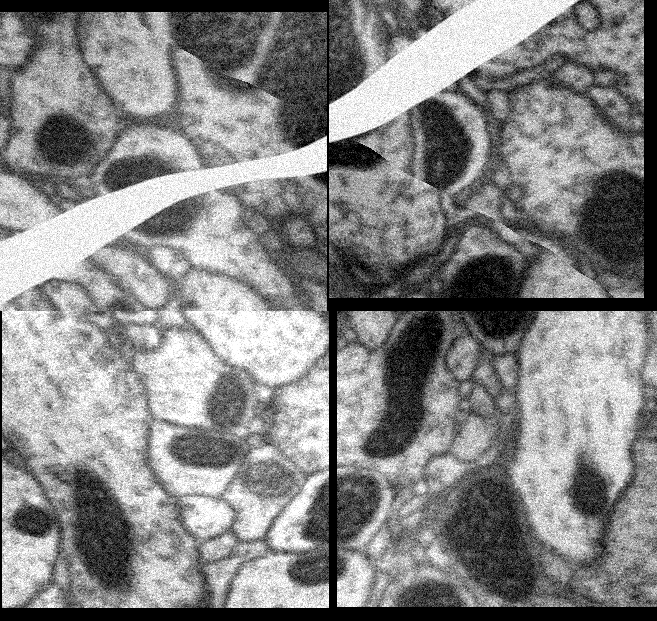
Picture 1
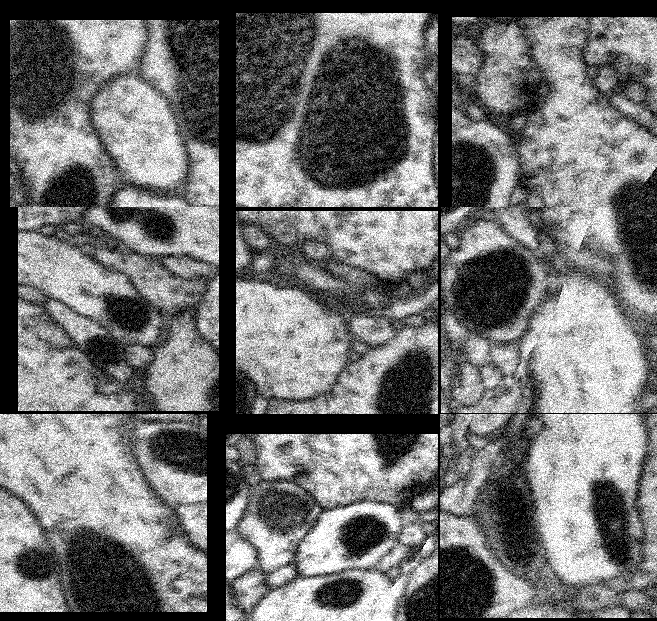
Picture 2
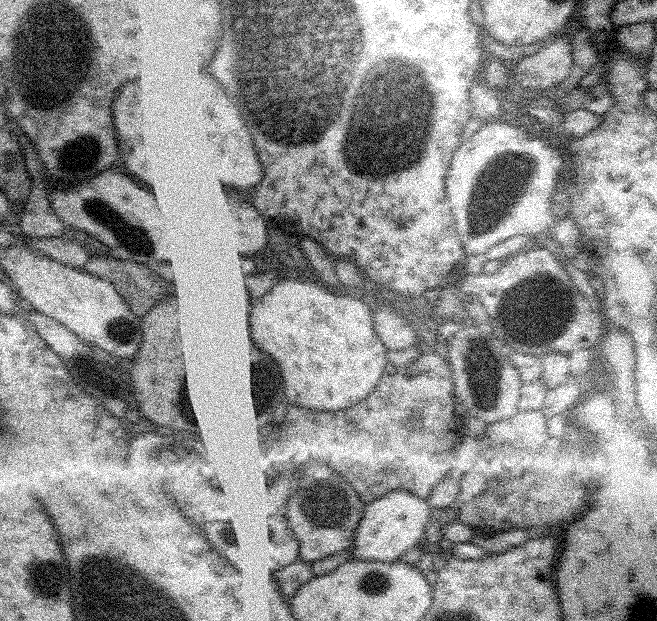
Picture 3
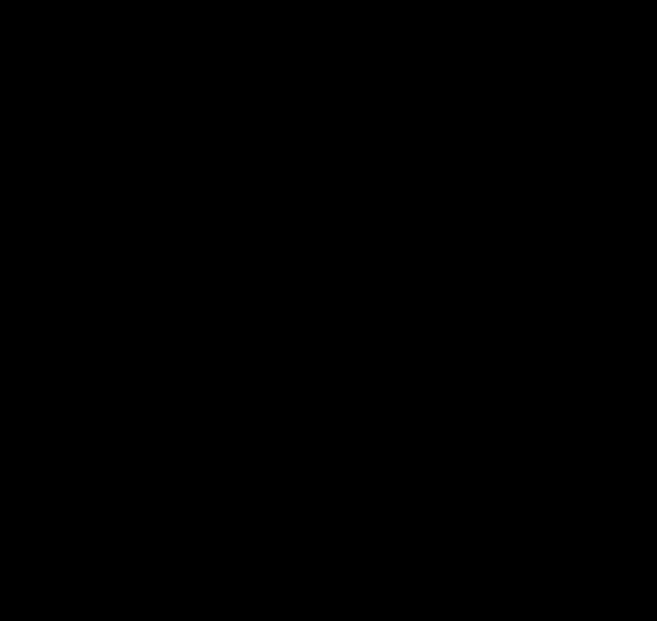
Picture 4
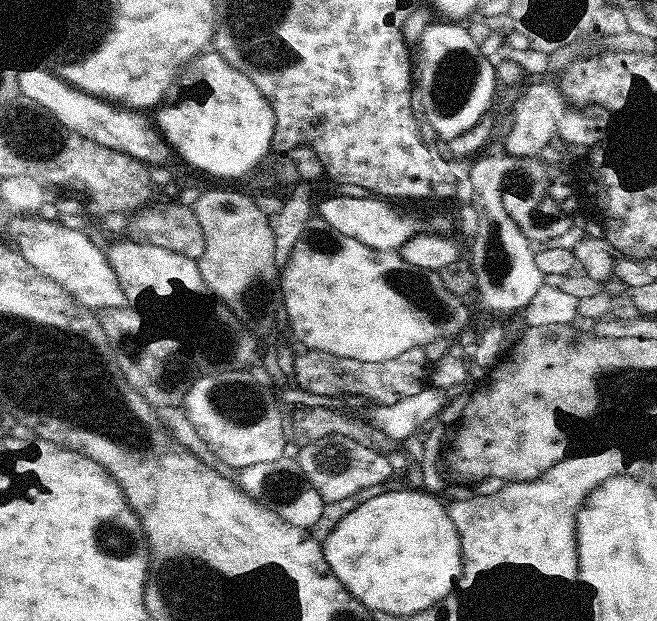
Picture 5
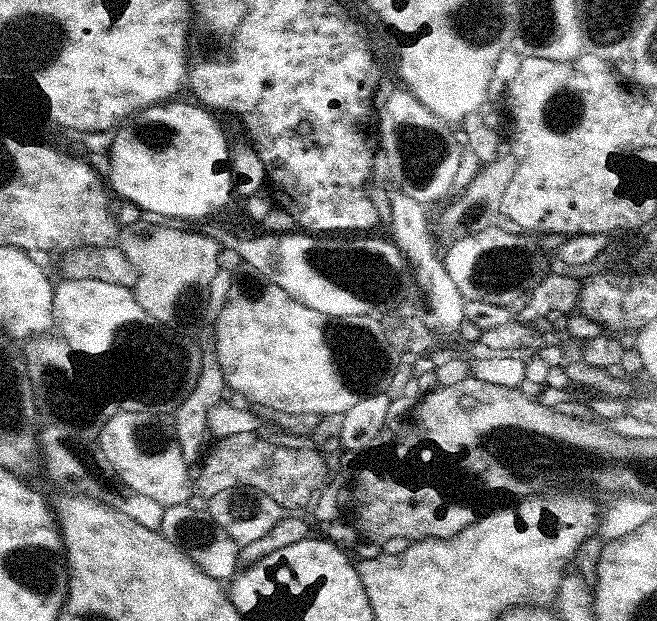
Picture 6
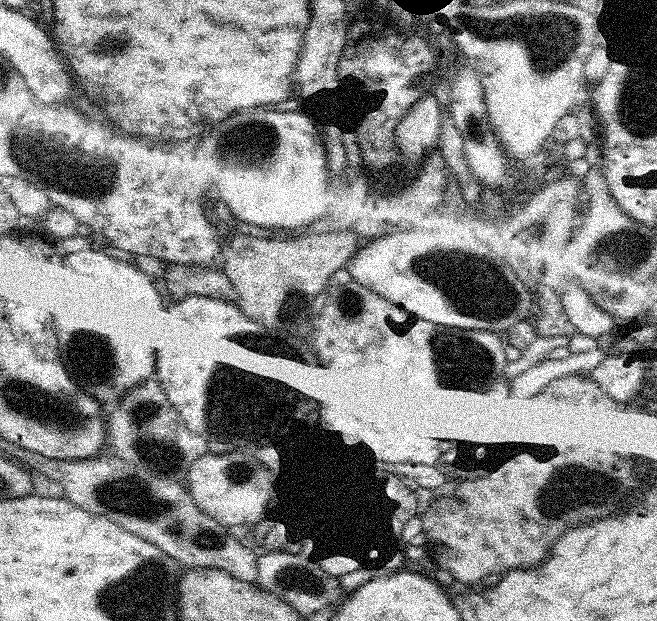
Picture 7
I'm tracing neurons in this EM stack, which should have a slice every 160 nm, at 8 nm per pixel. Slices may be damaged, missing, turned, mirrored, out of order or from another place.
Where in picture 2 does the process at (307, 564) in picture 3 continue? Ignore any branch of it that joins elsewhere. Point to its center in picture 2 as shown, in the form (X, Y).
(250, 588)

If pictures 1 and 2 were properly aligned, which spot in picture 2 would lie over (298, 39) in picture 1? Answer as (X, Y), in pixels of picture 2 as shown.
(325, 95)

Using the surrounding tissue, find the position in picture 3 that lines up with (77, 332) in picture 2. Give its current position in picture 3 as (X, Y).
(55, 333)

